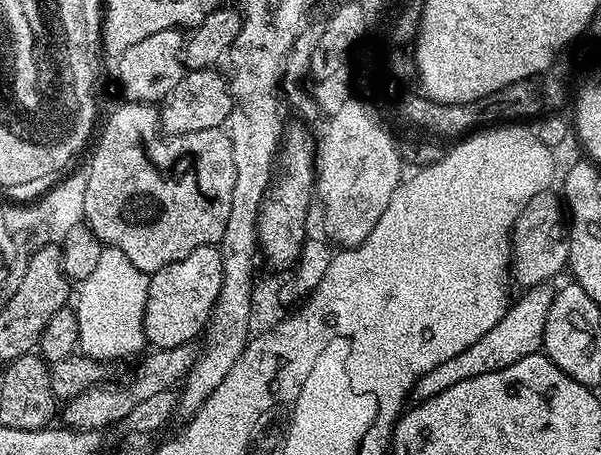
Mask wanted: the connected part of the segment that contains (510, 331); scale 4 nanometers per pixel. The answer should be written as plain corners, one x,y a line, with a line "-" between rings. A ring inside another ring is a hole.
548,284
534,285
526,288
521,298
514,300
505,310
505,317
478,339
471,343
467,351
459,351
447,363
433,367
418,381
415,390
418,398
424,399
439,395
439,391
447,391
447,387
455,387
463,379
475,379
475,375
487,375
491,371
499,371
503,367
511,367
511,363
519,363
519,359
527,359
527,355
540,353
543,349
543,331
547,323
547,311
551,311
554,290

